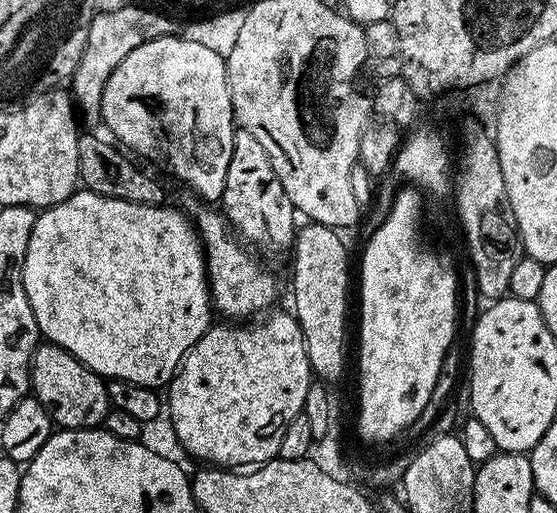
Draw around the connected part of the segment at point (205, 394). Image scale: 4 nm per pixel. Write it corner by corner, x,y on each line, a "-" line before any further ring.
291,311
267,316
251,322
213,323
201,340
185,354
167,385
166,416
172,419
177,442
194,459
200,460
196,462
240,470
245,466
259,466
267,460
275,460
280,455
286,426
303,413
306,390
310,390
314,383
314,373
306,354
300,323

